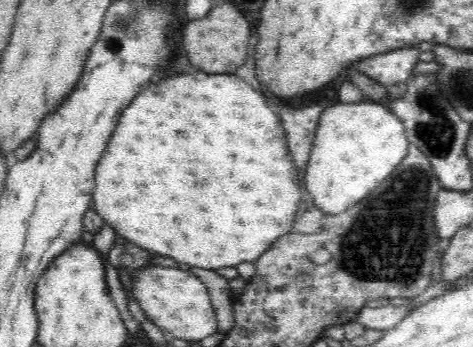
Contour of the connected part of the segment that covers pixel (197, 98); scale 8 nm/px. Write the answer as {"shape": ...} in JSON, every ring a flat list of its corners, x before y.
{"shape":[[196,73,196,75,180,75,172,77,168,81,154,83,146,89,144,95,136,97,124,109,120,115,120,123,100,157,95,171,95,184,92,195,92,206,98,215,110,225,118,237,128,240,151,253,172,257,178,263,217,271,224,267,233,267,243,263,252,263,262,257,272,243,290,233,294,225,294,217,298,213,298,207,304,199,307,199,306,191,302,190,298,168,292,160,292,154,288,152,286,133,281,120,272,105,266,101,266,97,258,91,254,91,248,83,234,75,208,75,208,73]]}

